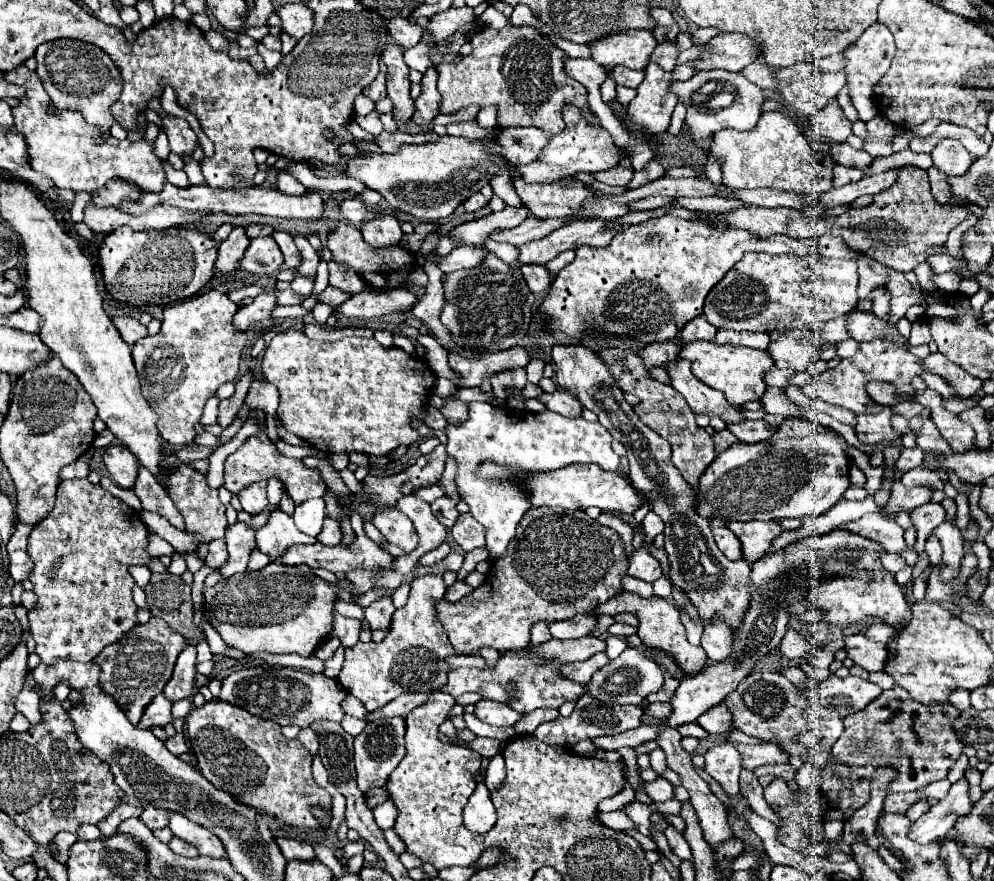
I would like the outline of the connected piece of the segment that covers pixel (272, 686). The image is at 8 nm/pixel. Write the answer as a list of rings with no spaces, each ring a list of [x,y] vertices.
[[[253,666],[253,668],[241,668],[225,676],[217,700],[239,706],[259,716],[261,720],[273,720],[281,726],[307,728],[313,724],[313,720],[341,722],[345,718],[345,712],[341,708],[345,696],[347,692],[341,688],[341,684],[333,678],[327,678],[325,674],[299,672],[295,668],[281,668],[281,666],[275,668]]]

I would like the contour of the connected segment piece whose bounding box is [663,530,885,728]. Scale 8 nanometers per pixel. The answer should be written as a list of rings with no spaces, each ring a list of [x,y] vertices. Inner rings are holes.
[[[833,530],[825,536],[811,536],[803,538],[801,542],[787,546],[781,552],[767,554],[761,560],[757,560],[751,566],[751,608],[745,614],[741,626],[737,628],[737,640],[733,644],[735,654],[725,660],[717,662],[715,666],[699,672],[693,678],[687,678],[677,688],[673,700],[671,700],[671,714],[663,720],[663,724],[669,724],[669,728],[677,728],[687,722],[695,722],[697,716],[701,716],[707,708],[713,704],[719,704],[729,692],[737,688],[737,684],[751,672],[755,662],[761,656],[767,656],[771,648],[779,646],[787,632],[787,606],[791,600],[805,600],[811,594],[813,584],[819,582],[823,576],[831,574],[849,574],[853,568],[865,568],[867,572],[883,572],[879,552],[883,550],[881,544],[875,544],[871,540],[865,540],[857,534],[851,534],[847,530]],[[807,550],[815,552],[813,556],[807,556]]]

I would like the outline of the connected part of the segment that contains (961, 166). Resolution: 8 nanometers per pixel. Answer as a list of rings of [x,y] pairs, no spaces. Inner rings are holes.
[[[941,140],[933,148],[931,158],[933,166],[945,172],[947,176],[963,176],[975,160],[959,140]]]

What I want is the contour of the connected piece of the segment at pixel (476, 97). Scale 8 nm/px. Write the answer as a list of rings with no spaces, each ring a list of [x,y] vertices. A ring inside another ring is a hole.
[[[513,24],[501,30],[483,28],[471,36],[469,44],[473,46],[471,54],[435,66],[439,74],[437,90],[441,94],[441,114],[455,114],[471,104],[479,108],[495,106],[497,126],[537,126],[555,136],[563,130],[563,106],[571,104],[583,112],[589,124],[599,126],[599,118],[587,102],[585,86],[573,80],[565,70],[567,54],[537,28]]]

